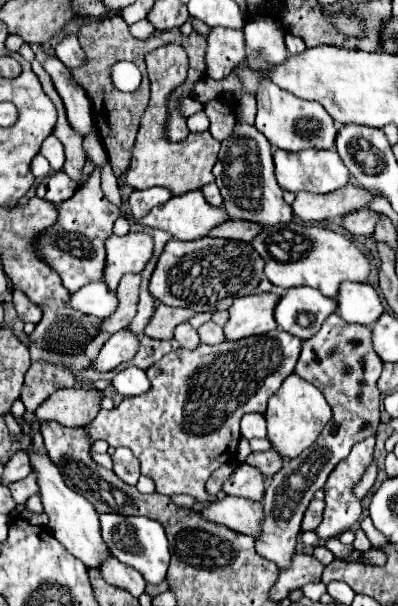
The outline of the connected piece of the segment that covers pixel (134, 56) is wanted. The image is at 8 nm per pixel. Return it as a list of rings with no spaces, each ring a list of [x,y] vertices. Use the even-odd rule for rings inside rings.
[[[110,16],[110,18],[104,18],[104,20],[98,20],[98,22],[86,22],[80,26],[80,32],[78,32],[78,40],[80,40],[80,46],[82,50],[86,52],[86,66],[84,68],[76,68],[72,70],[76,82],[90,94],[88,98],[92,100],[92,114],[94,114],[94,120],[98,124],[98,132],[102,136],[102,142],[106,146],[106,152],[108,152],[108,160],[110,160],[110,166],[112,166],[112,172],[116,178],[120,178],[128,166],[130,166],[130,158],[132,158],[132,146],[134,146],[134,140],[136,140],[136,132],[138,132],[138,124],[140,124],[140,118],[148,106],[148,98],[150,98],[150,92],[148,92],[148,76],[146,76],[146,64],[144,64],[144,56],[152,50],[156,50],[158,46],[166,46],[170,42],[182,42],[182,46],[186,48],[188,52],[188,58],[190,58],[190,72],[188,72],[188,78],[186,82],[174,92],[170,94],[168,100],[168,122],[166,125],[168,138],[173,142],[181,142],[188,136],[188,126],[186,116],[182,116],[180,108],[178,108],[178,100],[182,96],[190,96],[192,92],[192,86],[206,78],[206,62],[204,62],[204,56],[206,56],[206,38],[202,34],[198,34],[196,30],[190,34],[190,36],[184,36],[180,32],[180,28],[172,28],[172,30],[156,30],[148,40],[138,40],[130,34],[128,30],[128,24],[124,22],[122,16]],[[120,60],[130,60],[134,64],[138,64],[140,72],[142,72],[142,84],[136,92],[120,92],[112,86],[112,78],[110,78],[110,68],[120,62]]]

